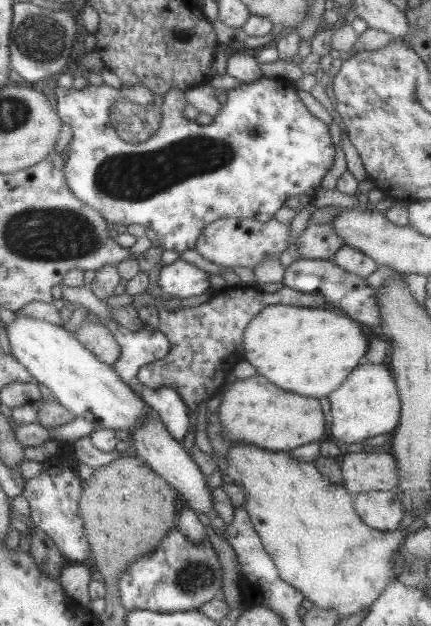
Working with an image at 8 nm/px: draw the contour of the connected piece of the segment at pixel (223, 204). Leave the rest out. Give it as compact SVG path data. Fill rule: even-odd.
M263 76L263 80L259 79L251 84L242 83L237 85L227 91L227 102L221 106L221 113L213 119L211 124L207 125L199 124L197 121L185 118L183 111L185 107L189 105L187 98L185 98L185 91L171 89L168 94L165 94L163 121L157 129L157 132L146 142L130 143L124 141L117 134L116 128L113 128L109 118L109 109L113 107L113 103L117 103L121 98L141 106L151 105L151 102L153 102L153 94L151 94L147 86L137 85L116 89L107 86L105 83L100 86L95 86L88 81L87 85L81 91L73 89L73 87L59 87L56 90L57 112L62 122L68 124L73 133L73 138L67 147L69 157L64 165L66 184L69 185L71 192L73 192L79 200L82 200L86 205L97 210L111 227L122 224L125 226L129 226L129 224L141 224L156 232L157 240L160 241L165 251L172 250L179 254L187 250L195 249L197 240L199 236L201 236L203 229L208 224L220 218L249 218L258 220L259 222L267 222L274 218L273 215L285 204L285 200L289 200L289 198L293 198L293 196L301 196L301 194L312 198L321 187L321 182L323 182L325 174L333 168L333 160L335 160L335 144L329 133L329 125L317 119L309 112L300 100L297 92L295 92L295 89L295 86L293 88L291 88L291 86L285 86L282 80L269 80L269 77L266 76Z

